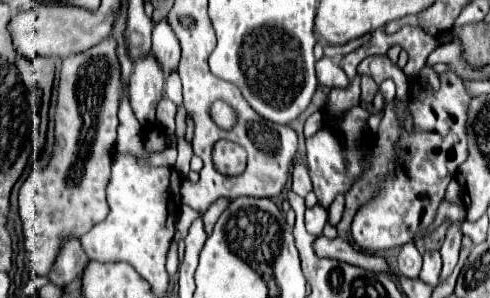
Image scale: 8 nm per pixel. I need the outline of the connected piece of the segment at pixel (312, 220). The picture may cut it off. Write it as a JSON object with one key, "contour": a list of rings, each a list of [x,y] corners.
{"contour":[[[316,204],[314,208],[308,208],[306,210],[306,230],[314,236],[320,236],[322,234],[322,228],[326,226],[328,222],[328,210],[322,208],[320,204]]]}

